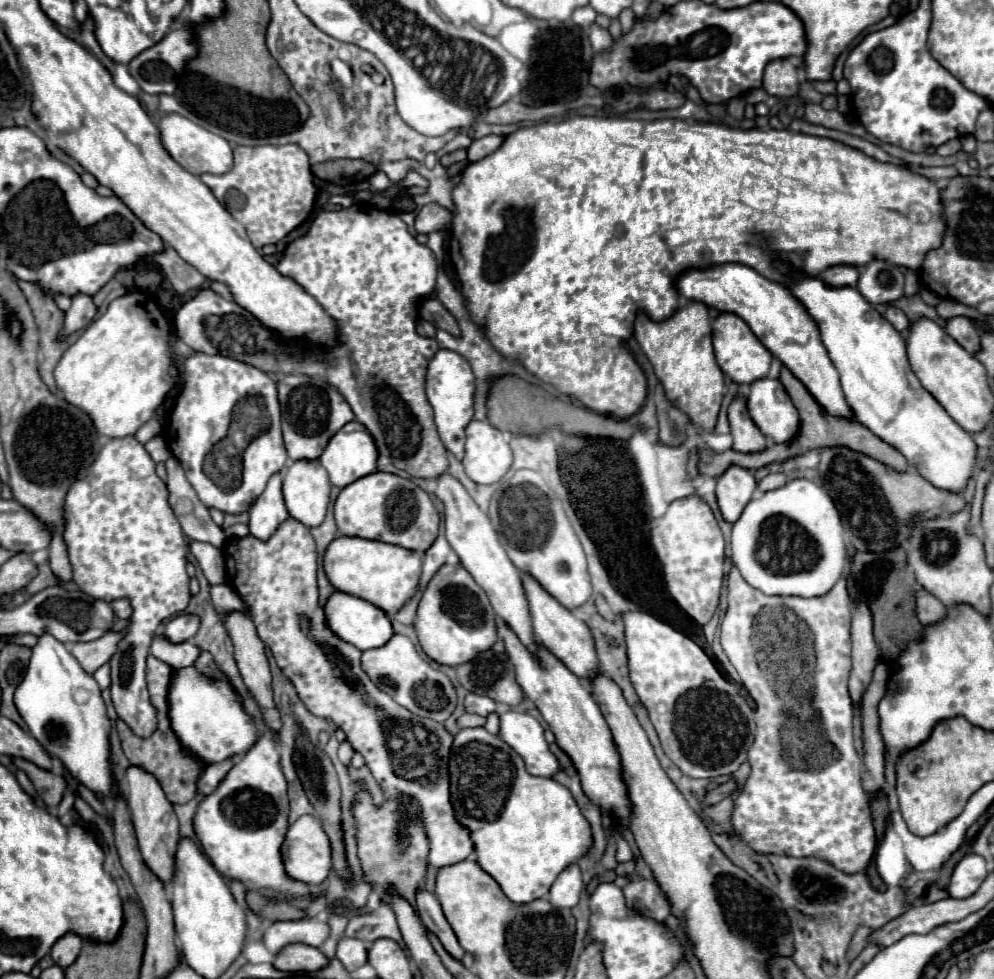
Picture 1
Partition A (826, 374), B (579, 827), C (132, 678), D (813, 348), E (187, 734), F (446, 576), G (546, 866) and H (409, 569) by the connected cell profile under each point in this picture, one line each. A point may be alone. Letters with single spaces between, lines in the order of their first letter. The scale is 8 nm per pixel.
A D
B G
C
E
F
H

